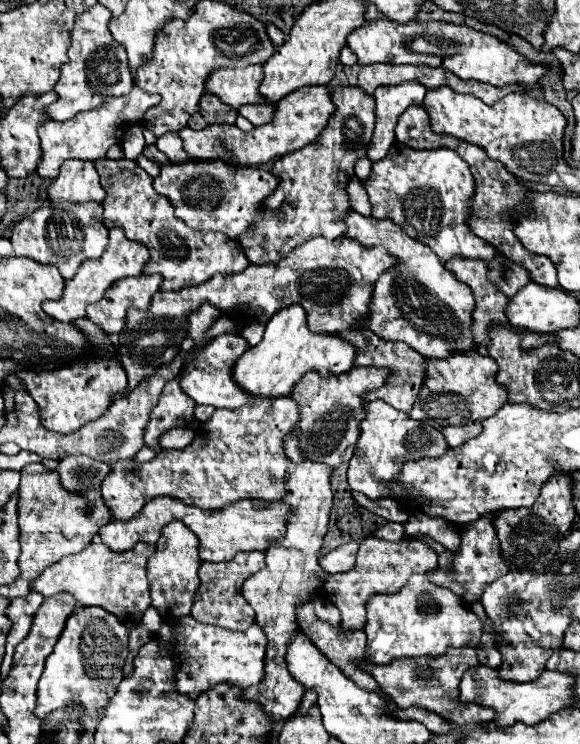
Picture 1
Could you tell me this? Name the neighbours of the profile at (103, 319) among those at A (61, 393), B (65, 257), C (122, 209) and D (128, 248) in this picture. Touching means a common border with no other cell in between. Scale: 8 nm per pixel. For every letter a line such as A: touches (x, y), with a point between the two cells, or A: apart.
A: touches (100, 327)
B: apart
C: touches (153, 274)
D: touches (108, 288)

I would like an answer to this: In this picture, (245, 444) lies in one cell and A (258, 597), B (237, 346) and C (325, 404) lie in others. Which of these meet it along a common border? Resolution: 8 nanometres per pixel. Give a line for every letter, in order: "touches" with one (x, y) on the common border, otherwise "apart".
A: touches (288, 460)
B: touches (236, 407)
C: touches (297, 408)

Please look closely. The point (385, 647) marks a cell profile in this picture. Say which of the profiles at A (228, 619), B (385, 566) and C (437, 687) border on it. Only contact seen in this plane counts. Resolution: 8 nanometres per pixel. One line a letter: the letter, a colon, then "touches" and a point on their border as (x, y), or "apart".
A: apart
B: touches (385, 593)
C: touches (406, 657)

